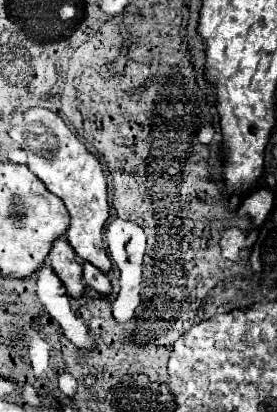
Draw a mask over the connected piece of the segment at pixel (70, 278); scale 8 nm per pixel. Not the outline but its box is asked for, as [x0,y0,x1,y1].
[49,236,85,298]

